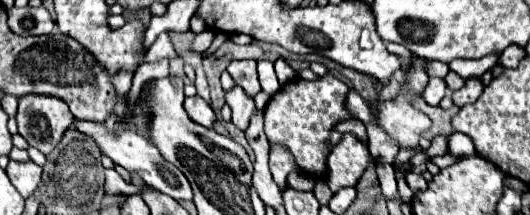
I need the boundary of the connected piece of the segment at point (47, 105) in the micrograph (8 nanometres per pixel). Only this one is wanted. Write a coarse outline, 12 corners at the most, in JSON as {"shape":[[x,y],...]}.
{"shape":[[22,96],[20,136],[42,154],[74,116],[54,96]]}

